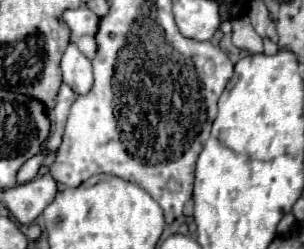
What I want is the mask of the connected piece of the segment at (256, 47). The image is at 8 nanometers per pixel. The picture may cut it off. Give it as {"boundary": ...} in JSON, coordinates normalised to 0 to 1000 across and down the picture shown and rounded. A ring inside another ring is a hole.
{"boundary":[[[789,68],[763,84],[763,173],[770,189],[816,205],[816,213],[862,205],[862,149],[829,116],[816,68]]]}

